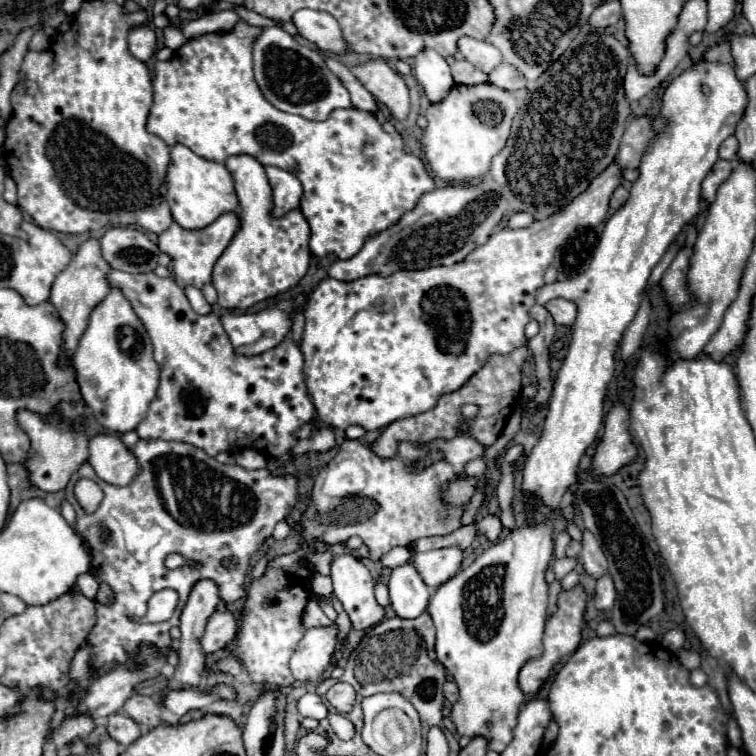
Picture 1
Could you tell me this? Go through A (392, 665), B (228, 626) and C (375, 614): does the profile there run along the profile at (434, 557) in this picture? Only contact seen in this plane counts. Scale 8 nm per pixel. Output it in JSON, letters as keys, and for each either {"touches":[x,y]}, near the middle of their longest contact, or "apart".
{"A":"apart","B":"apart","C":"apart"}

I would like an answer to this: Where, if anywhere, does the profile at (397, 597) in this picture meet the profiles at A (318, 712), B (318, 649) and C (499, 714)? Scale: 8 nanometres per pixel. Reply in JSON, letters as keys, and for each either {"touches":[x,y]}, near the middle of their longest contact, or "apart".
{"A":"apart","B":"apart","C":{"touches":[428,601]}}

